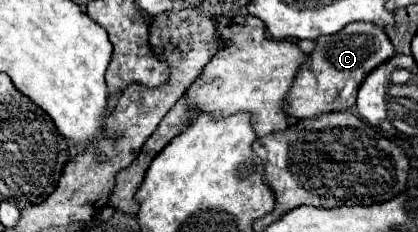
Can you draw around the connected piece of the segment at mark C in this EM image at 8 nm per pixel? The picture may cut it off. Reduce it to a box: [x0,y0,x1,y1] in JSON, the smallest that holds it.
[284,22,396,118]

